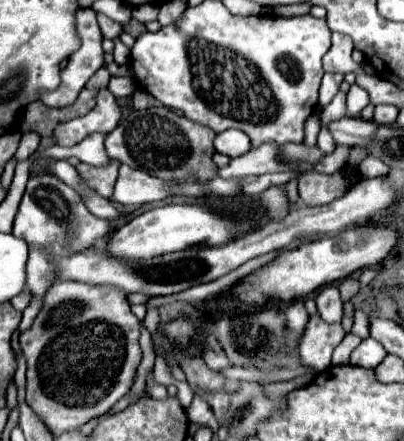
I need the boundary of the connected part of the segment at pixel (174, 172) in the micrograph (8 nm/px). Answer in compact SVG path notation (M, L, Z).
M166 106L130 110L120 124L106 136L106 152L112 160L126 164L130 168L140 168L160 180L186 180L194 178L204 184L218 176L218 168L212 162L216 150L212 150L212 140L216 132L202 124L176 114Z

